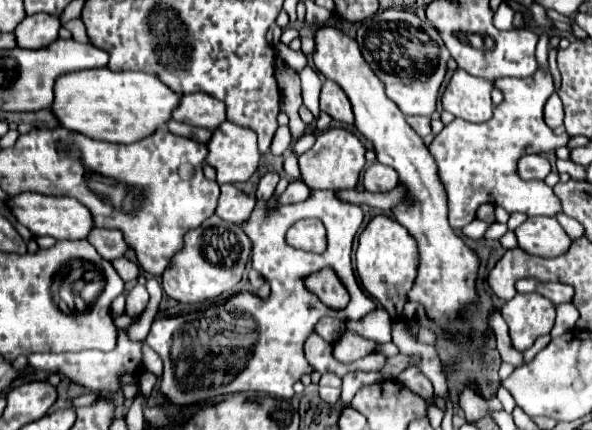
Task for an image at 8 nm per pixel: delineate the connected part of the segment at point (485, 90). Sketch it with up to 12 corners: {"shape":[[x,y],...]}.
{"shape":[[457,69],[441,95],[445,111],[489,121],[493,83]]}

